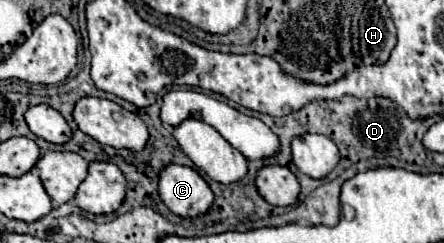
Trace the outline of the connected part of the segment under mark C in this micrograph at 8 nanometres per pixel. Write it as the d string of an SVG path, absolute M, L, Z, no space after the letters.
M170 164L160 172L158 192L170 212L182 218L202 216L214 202L214 194L206 180L196 170L178 164Z

